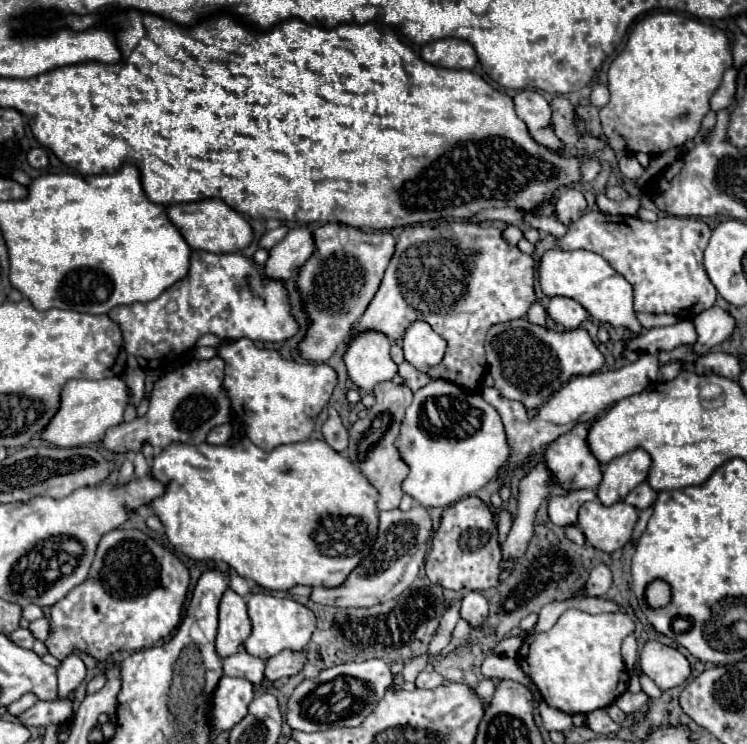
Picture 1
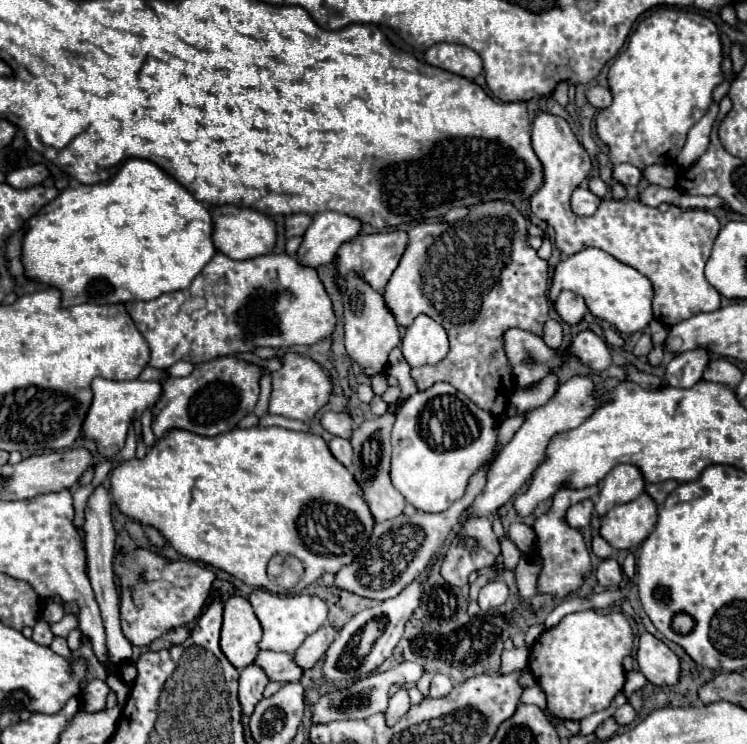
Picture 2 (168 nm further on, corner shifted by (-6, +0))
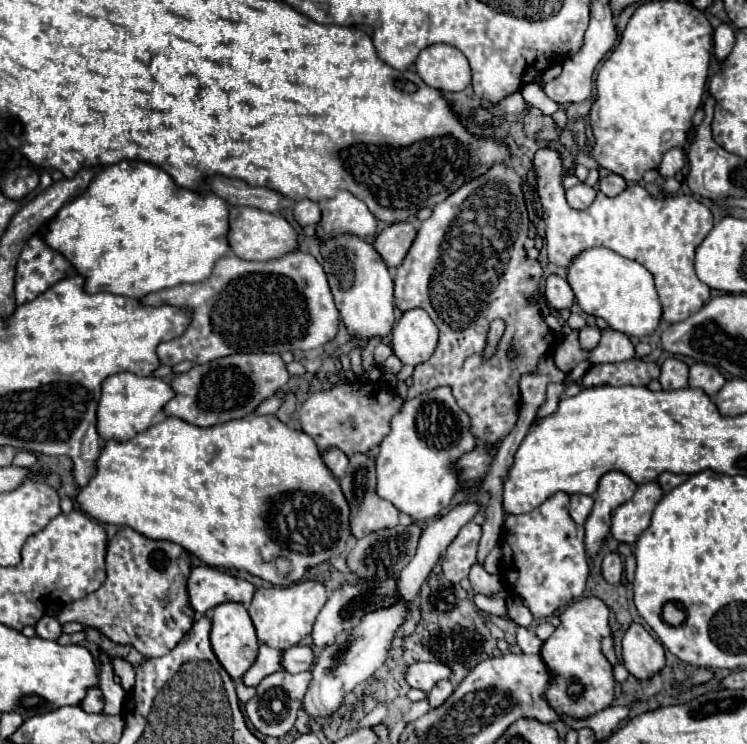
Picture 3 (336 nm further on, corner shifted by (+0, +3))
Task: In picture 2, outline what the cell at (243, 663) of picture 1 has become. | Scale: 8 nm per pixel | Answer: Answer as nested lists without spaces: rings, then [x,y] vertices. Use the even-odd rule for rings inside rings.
[[[260,651],[256,661],[272,681],[300,681],[304,675],[304,669],[296,665],[292,653],[276,653],[276,651]]]

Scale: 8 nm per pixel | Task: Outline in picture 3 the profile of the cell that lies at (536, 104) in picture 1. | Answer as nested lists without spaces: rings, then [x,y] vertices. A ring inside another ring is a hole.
[[[550,146],[538,148],[532,164],[538,174],[536,190],[544,210],[550,262],[566,268],[576,254],[592,246],[604,246],[624,258],[640,262],[654,276],[662,304],[662,320],[668,324],[686,320],[710,300],[710,288],[694,272],[694,250],[714,226],[712,212],[702,202],[692,196],[666,196],[656,200],[644,186],[634,184],[613,198],[599,191],[589,208],[576,212],[564,198],[564,164],[560,152]]]

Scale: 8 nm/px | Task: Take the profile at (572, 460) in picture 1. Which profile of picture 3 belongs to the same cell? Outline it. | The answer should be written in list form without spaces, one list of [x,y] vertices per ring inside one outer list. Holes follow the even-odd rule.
[[[558,492],[552,498],[548,498],[544,504],[534,508],[532,512],[508,516],[504,522],[506,538],[504,538],[504,544],[500,544],[500,548],[502,548],[502,580],[512,592],[516,592],[522,598],[522,602],[530,608],[530,612],[536,618],[552,616],[558,608],[568,606],[572,600],[580,598],[586,588],[588,574],[590,574],[588,556],[586,556],[586,548],[584,548],[584,526],[578,526],[570,518],[568,504],[570,504],[570,496],[566,492]]]

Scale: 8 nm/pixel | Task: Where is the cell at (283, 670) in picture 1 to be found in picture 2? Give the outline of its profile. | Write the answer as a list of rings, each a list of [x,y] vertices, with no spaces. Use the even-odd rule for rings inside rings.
[[[322,625],[316,633],[312,633],[302,645],[300,649],[296,651],[296,663],[308,671],[310,667],[314,667],[326,653],[326,649],[330,647],[330,643],[334,641],[334,635],[338,631],[332,627],[332,625]]]

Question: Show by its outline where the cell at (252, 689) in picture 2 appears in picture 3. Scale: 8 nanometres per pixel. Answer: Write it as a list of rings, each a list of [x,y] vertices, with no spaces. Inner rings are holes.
[[[260,644],[260,652],[258,652],[258,658],[256,662],[250,666],[250,670],[242,676],[242,682],[246,686],[258,686],[262,678],[278,672],[282,666],[280,666],[280,656],[282,652],[280,650],[274,650],[266,644]]]

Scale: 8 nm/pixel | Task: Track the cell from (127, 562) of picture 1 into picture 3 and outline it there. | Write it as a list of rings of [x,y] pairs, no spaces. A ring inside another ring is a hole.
[[[204,564],[192,566],[188,576],[188,600],[196,614],[206,614],[222,602],[240,602],[248,606],[254,590],[250,582]]]

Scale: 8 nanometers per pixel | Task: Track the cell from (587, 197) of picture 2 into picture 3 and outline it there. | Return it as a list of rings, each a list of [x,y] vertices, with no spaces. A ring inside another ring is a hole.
[[[582,182],[566,190],[566,200],[568,200],[568,204],[570,204],[574,210],[584,210],[584,208],[588,208],[588,206],[594,202],[594,198],[596,198],[596,190],[590,188],[588,184],[582,184]]]

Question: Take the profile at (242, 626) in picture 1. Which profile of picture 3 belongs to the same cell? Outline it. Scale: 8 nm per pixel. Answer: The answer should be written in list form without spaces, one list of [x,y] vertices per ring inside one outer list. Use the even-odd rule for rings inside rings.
[[[224,602],[218,604],[212,612],[212,632],[210,632],[210,642],[216,658],[224,666],[224,670],[234,678],[242,678],[242,674],[254,664],[256,654],[258,654],[258,640],[256,640],[256,630],[250,620],[250,614],[244,604],[238,602]]]

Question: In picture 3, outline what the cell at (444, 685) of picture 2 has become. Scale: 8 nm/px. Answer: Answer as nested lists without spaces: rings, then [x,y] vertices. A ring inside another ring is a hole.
[[[440,680],[428,694],[428,700],[430,700],[430,708],[436,708],[440,706],[450,694],[454,692],[454,686],[448,682],[448,680]]]

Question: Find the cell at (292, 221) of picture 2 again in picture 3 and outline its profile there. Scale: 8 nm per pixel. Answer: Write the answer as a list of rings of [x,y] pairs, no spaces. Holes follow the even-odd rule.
[[[300,200],[294,204],[294,220],[300,226],[308,226],[308,224],[316,224],[320,220],[320,206],[316,202],[310,200]]]

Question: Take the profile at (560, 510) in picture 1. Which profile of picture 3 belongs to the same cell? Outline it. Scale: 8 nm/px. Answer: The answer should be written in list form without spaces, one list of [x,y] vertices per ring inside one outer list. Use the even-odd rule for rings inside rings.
[[[572,494],[570,496],[570,516],[576,524],[584,524],[590,510],[592,510],[592,496],[586,496],[586,494]]]

